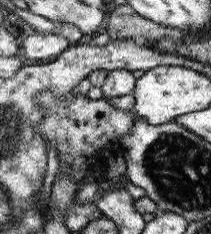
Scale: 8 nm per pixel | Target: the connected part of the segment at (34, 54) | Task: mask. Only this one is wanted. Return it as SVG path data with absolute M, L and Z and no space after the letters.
M36 32L22 42L20 55L24 59L46 62L56 58L68 49L70 44L62 34L40 34Z

